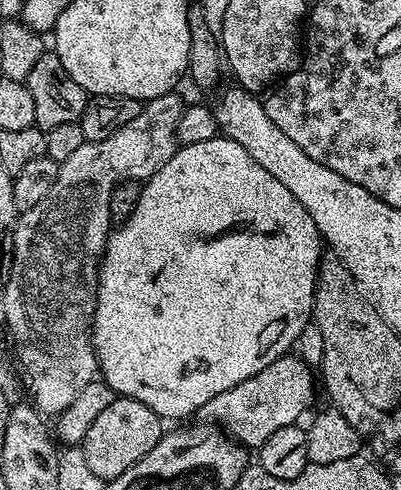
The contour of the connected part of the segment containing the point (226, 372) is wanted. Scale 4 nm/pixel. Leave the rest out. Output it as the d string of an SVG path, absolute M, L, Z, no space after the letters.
M217 136L202 140L202 144L180 146L154 176L140 187L138 204L130 216L119 223L108 235L104 259L100 262L100 283L96 285L96 315L92 321L92 347L96 349L96 364L99 377L121 398L133 398L145 402L162 420L188 418L199 415L202 404L214 400L214 396L250 380L262 368L274 364L274 360L285 357L288 350L300 338L304 329L312 322L312 305L316 291L316 277L322 261L322 239L310 212L294 200L293 194L281 182L274 180L242 144Z

